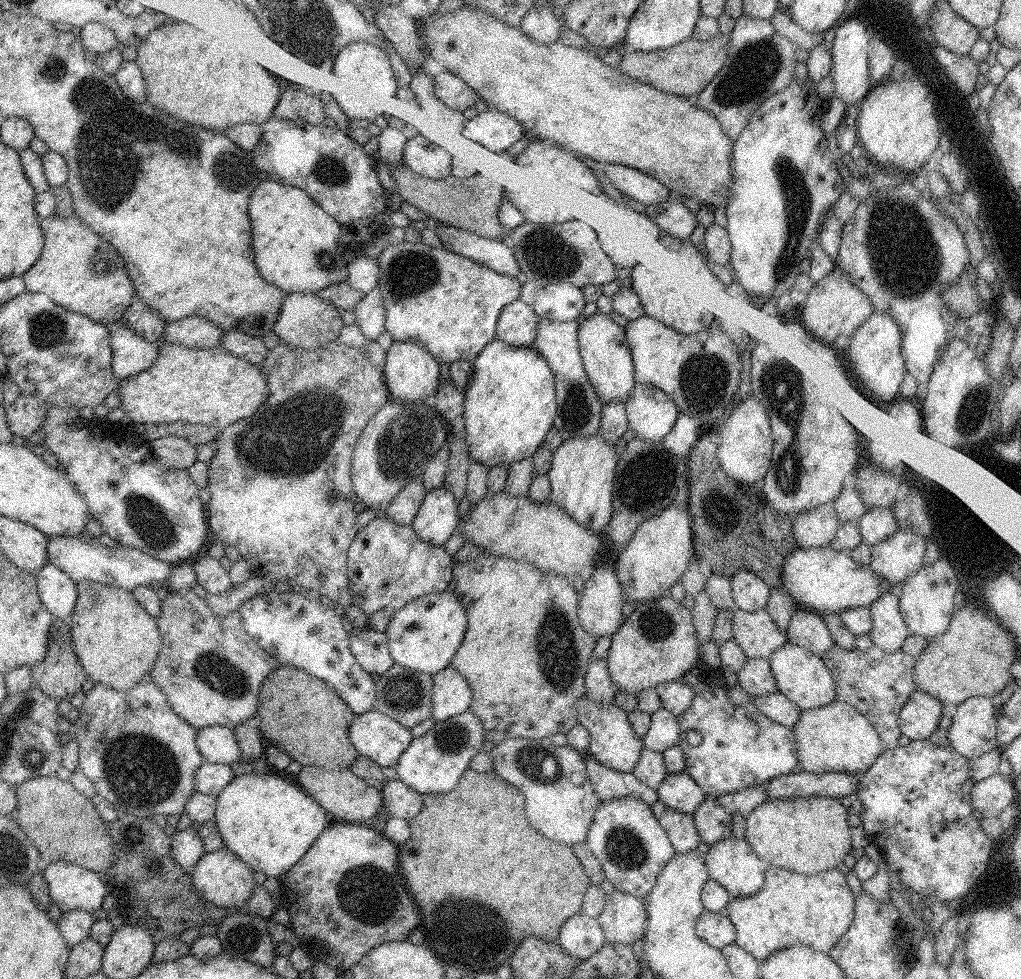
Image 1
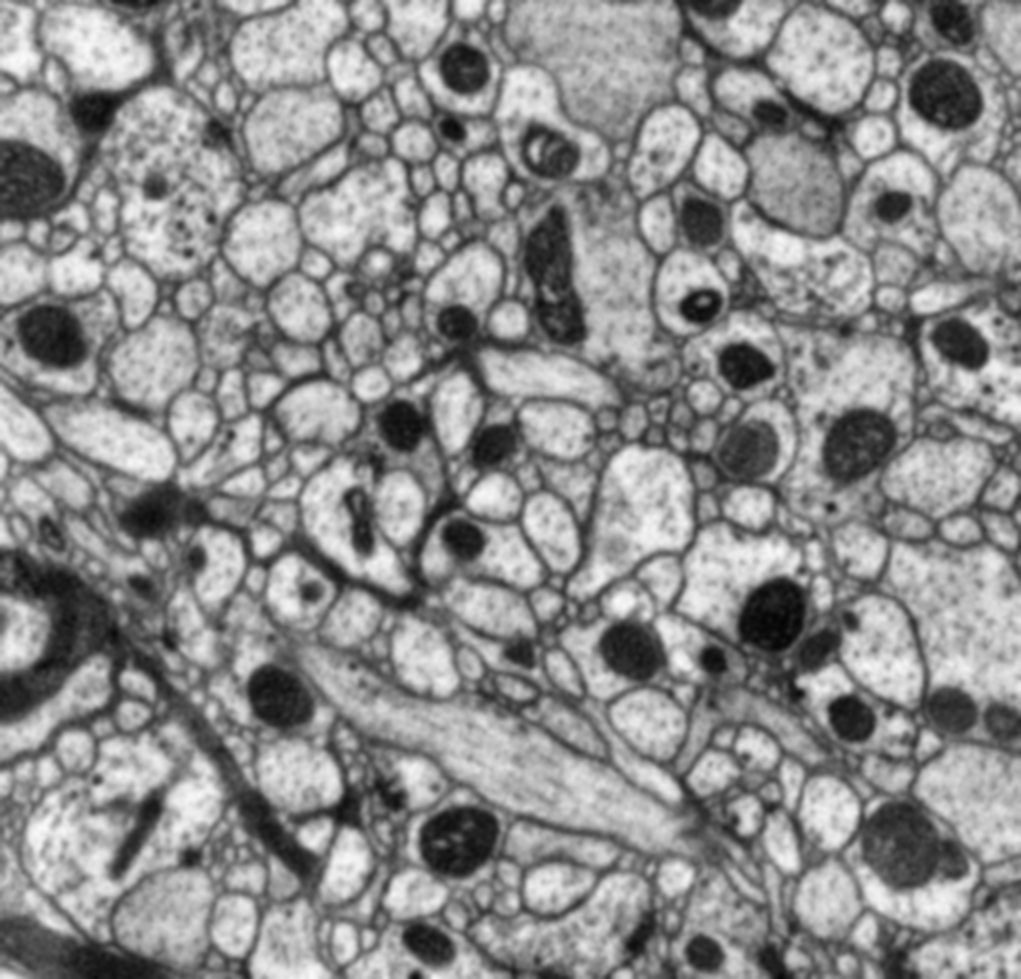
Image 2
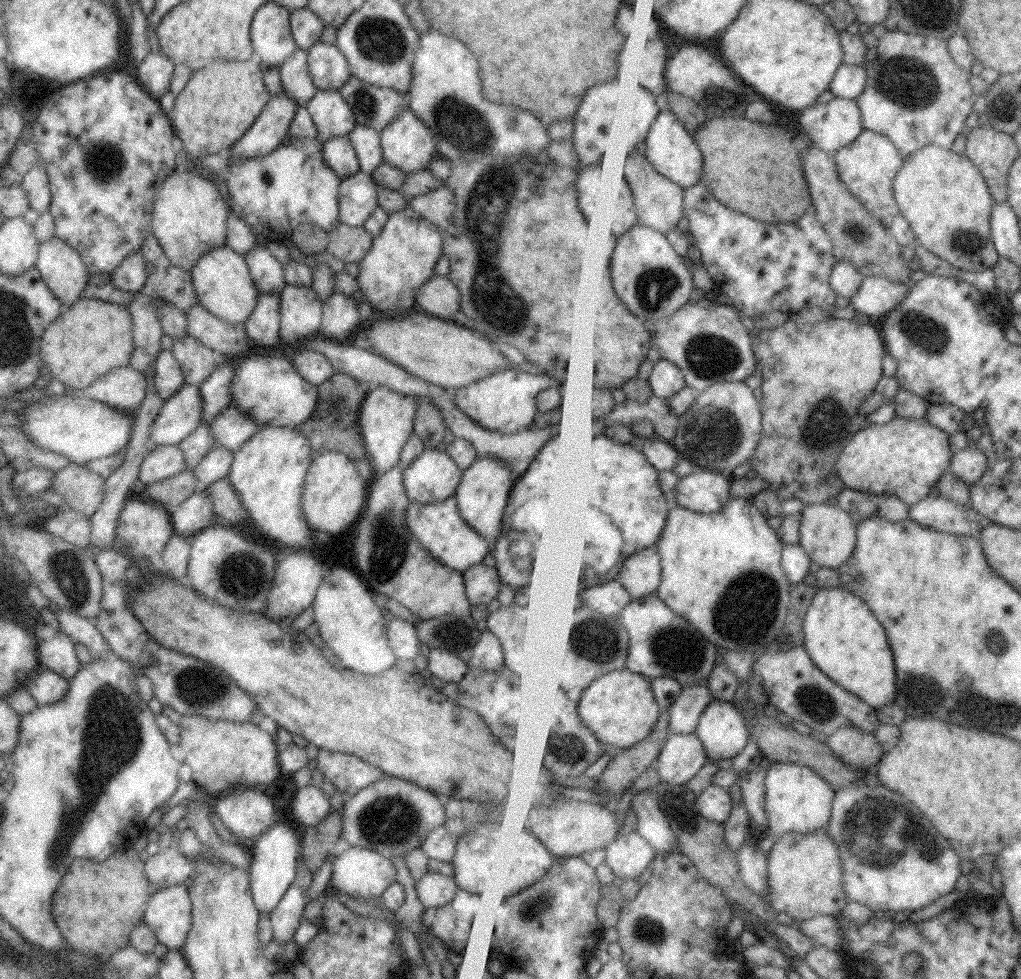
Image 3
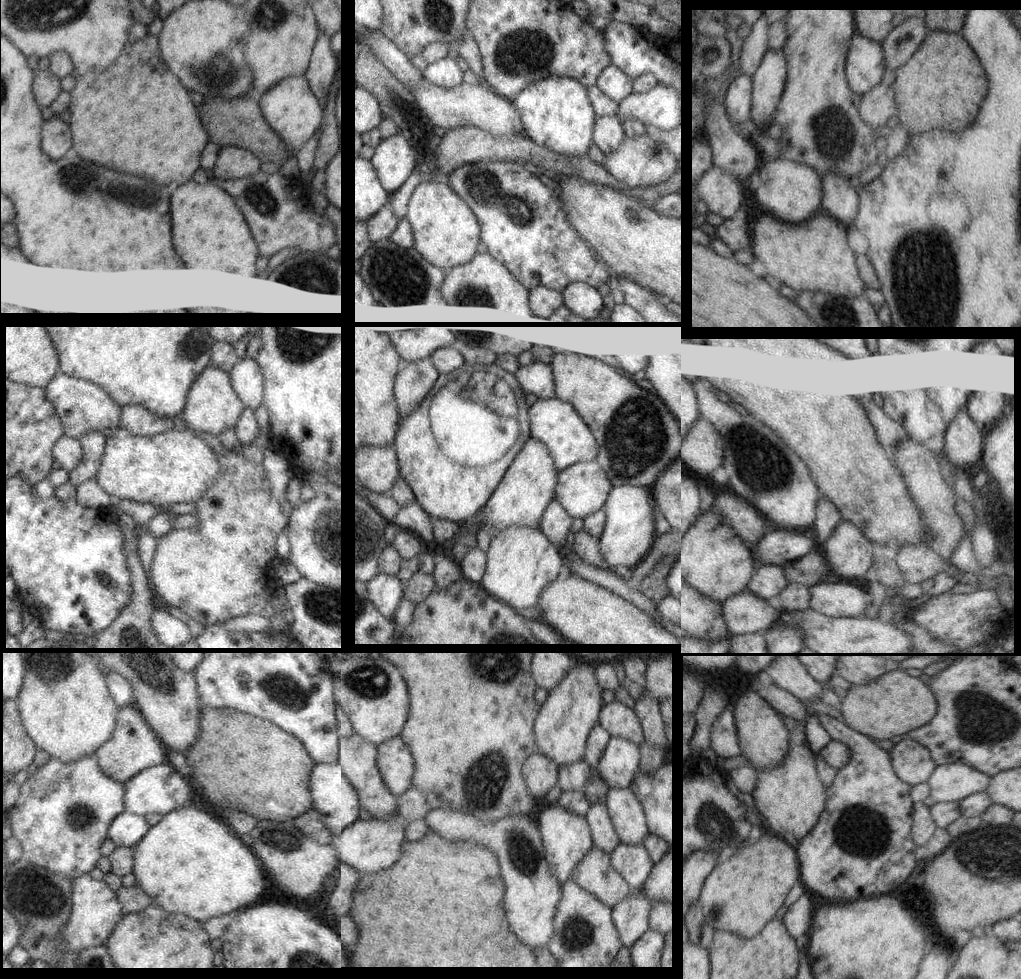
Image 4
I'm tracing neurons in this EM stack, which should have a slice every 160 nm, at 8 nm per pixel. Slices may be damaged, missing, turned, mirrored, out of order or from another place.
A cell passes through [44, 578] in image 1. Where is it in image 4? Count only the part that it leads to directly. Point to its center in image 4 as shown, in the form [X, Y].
[9, 673]

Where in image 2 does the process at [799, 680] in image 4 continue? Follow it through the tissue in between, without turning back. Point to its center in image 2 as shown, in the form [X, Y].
[265, 389]

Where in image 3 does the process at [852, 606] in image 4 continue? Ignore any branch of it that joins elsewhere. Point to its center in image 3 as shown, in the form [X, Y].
[165, 463]

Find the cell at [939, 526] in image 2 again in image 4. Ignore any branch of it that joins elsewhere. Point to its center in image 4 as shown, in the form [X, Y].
[83, 406]

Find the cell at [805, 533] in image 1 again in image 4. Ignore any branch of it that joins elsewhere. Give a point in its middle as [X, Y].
[748, 610]

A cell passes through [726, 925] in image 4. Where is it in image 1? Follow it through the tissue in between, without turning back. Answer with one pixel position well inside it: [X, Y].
[803, 833]

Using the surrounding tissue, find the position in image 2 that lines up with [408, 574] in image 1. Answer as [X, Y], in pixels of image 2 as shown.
[718, 357]

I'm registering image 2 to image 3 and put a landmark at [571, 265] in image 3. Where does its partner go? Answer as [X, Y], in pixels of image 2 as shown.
[631, 279]

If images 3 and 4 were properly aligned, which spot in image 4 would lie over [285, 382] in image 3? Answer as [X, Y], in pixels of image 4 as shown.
[690, 620]

